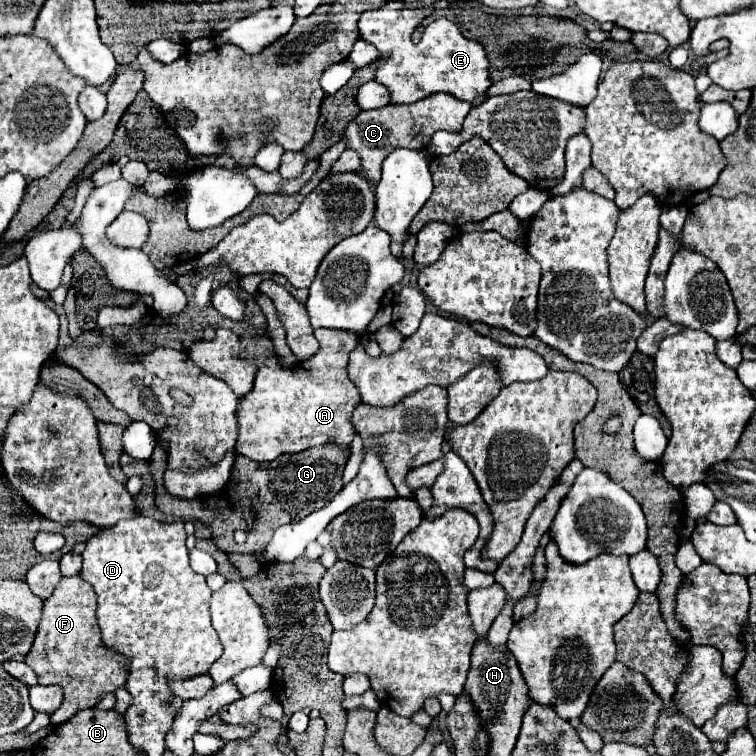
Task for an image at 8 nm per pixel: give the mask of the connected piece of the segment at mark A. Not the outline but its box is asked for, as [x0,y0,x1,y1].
[237,328,361,463]

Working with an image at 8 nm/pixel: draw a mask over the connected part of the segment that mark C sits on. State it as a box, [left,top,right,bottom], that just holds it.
[343,93,471,183]

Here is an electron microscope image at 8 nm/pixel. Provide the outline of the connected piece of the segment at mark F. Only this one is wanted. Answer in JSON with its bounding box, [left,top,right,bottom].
[25,575,129,725]

